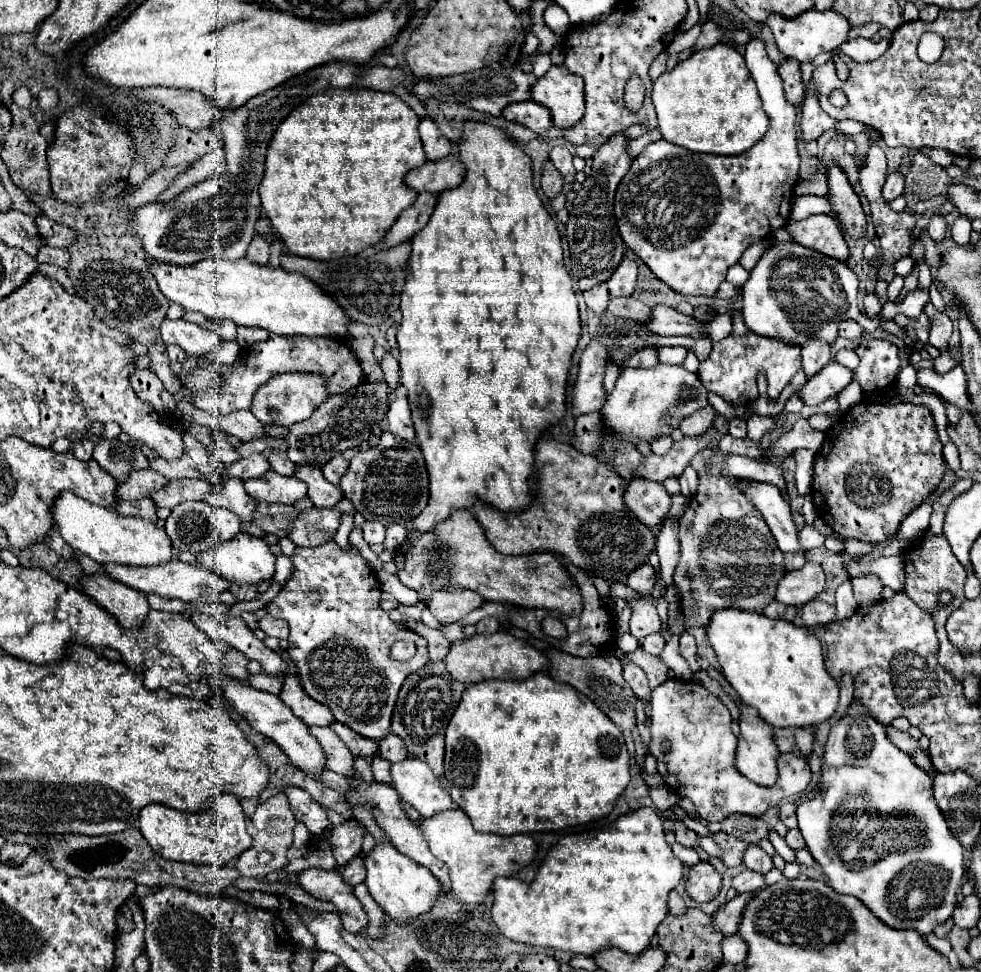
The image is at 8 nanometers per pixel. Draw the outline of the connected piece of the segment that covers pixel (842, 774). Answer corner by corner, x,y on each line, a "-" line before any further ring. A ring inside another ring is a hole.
852,704
848,714
830,730
818,786
818,794
798,806
798,828
808,852
822,866
828,884
840,894
856,896
890,928
912,928
926,936
938,924
944,924
956,908
956,890
964,876
964,848
948,832
946,820
940,808
936,808
932,776
918,768
908,754
900,752
884,736
880,722
-
864,806
868,806
870,812
864,812
-
864,818
872,822
868,824

